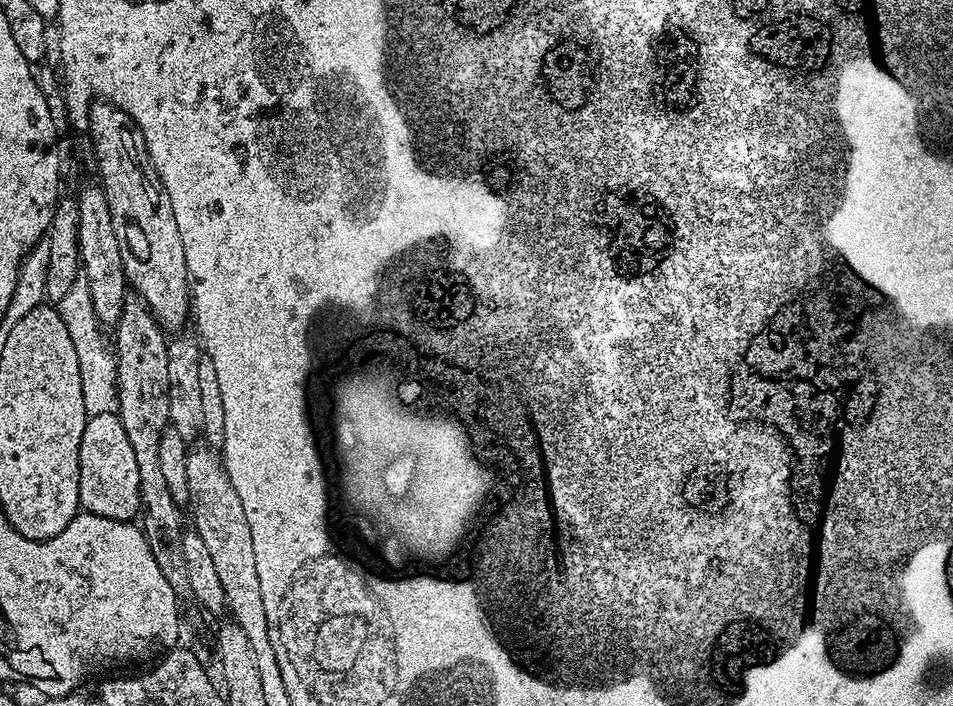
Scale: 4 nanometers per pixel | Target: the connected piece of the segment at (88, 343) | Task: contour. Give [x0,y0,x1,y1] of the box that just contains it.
[58,278,121,416]

